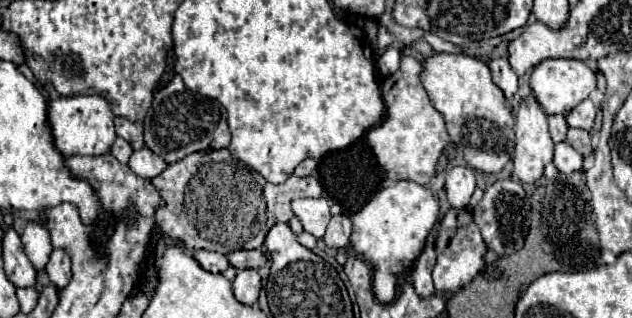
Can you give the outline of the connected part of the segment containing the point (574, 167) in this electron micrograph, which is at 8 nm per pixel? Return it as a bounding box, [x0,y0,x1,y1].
[555,143,583,173]

